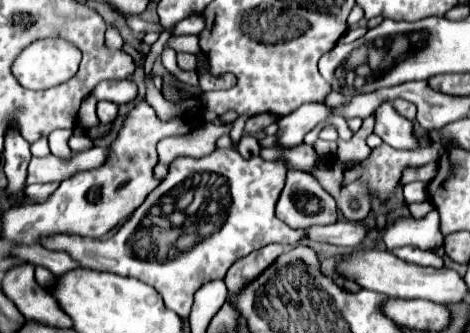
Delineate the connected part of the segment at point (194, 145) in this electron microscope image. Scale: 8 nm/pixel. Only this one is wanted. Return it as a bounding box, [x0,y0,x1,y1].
[157,122,233,164]

